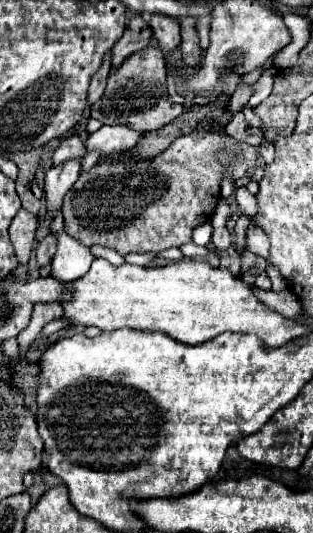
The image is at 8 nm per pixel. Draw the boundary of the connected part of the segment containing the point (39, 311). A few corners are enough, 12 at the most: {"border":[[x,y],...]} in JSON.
{"border":[[40,302],[30,324],[18,336],[20,356],[40,330],[62,318],[62,304]]}

